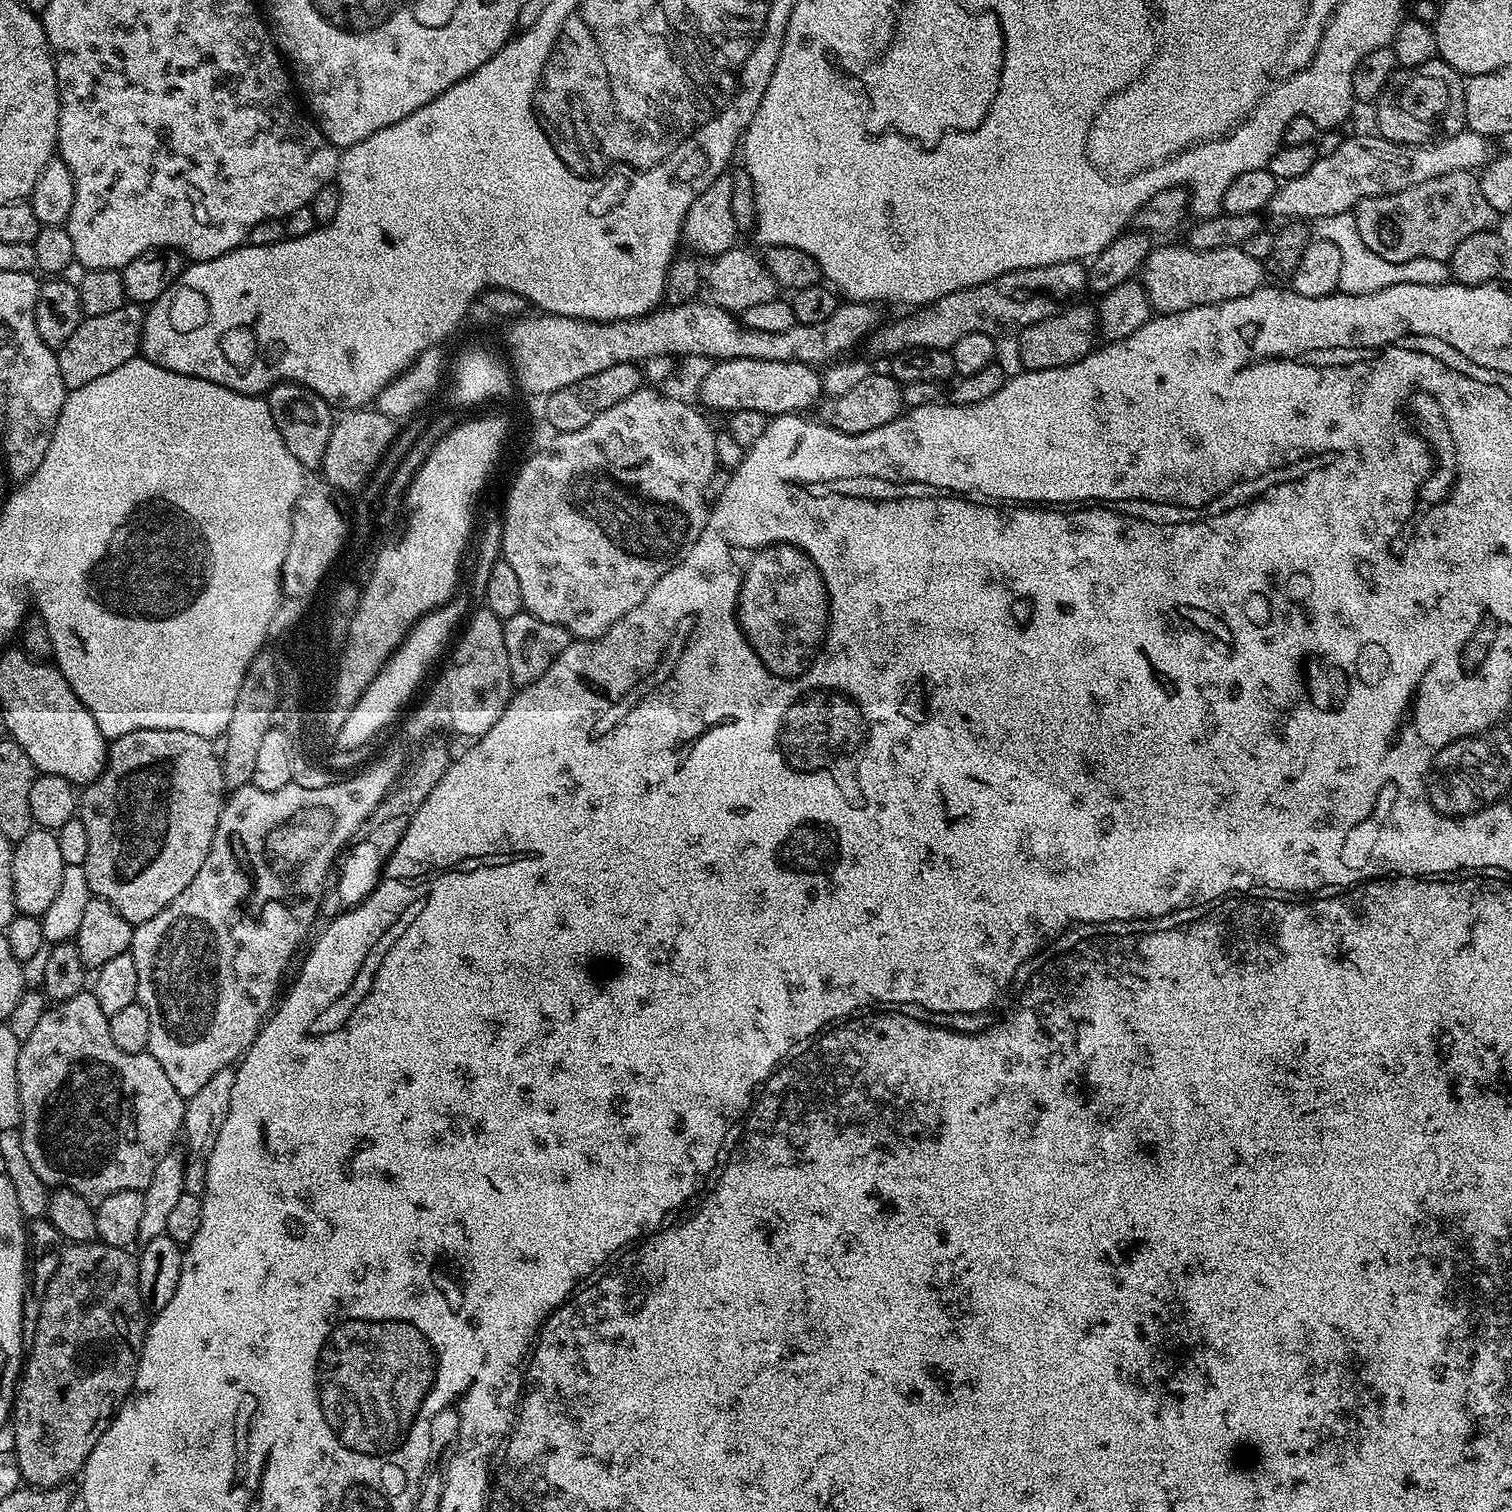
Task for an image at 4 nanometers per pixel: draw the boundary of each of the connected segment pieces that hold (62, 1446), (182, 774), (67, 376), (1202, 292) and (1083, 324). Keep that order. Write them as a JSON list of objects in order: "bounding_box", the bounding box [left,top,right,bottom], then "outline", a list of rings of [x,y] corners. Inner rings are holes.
[{"bounding_box":[10,1242,146,1488],"outline":[[[72,1242],[61,1251],[58,1270],[54,1270],[54,1278],[42,1289],[44,1300],[39,1301],[40,1313],[36,1316],[36,1331],[30,1336],[30,1351],[26,1356],[26,1363],[22,1368],[22,1379],[18,1384],[18,1391],[14,1397],[14,1407],[10,1417],[10,1429],[16,1439],[14,1455],[22,1473],[25,1485],[33,1488],[59,1488],[72,1476],[68,1467],[72,1464],[72,1456],[77,1462],[83,1461],[87,1453],[94,1450],[94,1446],[108,1429],[108,1422],[116,1415],[122,1401],[133,1391],[136,1383],[136,1368],[140,1364],[140,1352],[144,1348],[146,1335],[146,1309],[142,1298],[138,1294],[138,1266],[137,1257],[131,1256],[128,1248],[115,1248],[103,1242]]]},{"bounding_box":[78,728,226,925],"outline":[[[143,728],[134,730],[130,734],[122,734],[118,739],[111,741],[108,746],[108,760],[98,779],[92,781],[79,793],[78,818],[86,826],[86,838],[90,838],[90,850],[86,850],[86,862],[83,864],[89,890],[93,897],[110,902],[122,918],[132,925],[138,925],[154,918],[171,900],[178,898],[190,882],[194,882],[194,874],[202,872],[202,862],[212,855],[212,843],[218,826],[220,811],[224,808],[226,789],[223,782],[223,766],[221,757],[214,754],[212,740],[206,736],[190,734],[190,730],[162,730],[161,728]]]},{"bounding_box":[55,302,145,389],"outline":[[[125,302],[120,309],[113,310],[110,314],[85,315],[78,330],[74,330],[70,338],[66,338],[64,345],[55,349],[58,370],[62,374],[65,389],[86,386],[86,382],[94,382],[94,378],[102,378],[102,374],[110,374],[110,370],[118,370],[122,362],[133,360],[140,352],[144,314],[145,309],[141,305]]]},{"bounding_box":[1138,244,1265,316],"outline":[[[1168,244],[1165,248],[1153,247],[1152,253],[1144,260],[1138,279],[1150,298],[1153,313],[1169,316],[1198,306],[1221,304],[1257,292],[1265,283],[1265,265],[1250,258],[1243,247],[1194,250],[1180,244]]]},{"bounding_box":[1016,302,1098,372],"outline":[[[1084,302],[1064,306],[1059,312],[1046,317],[1045,320],[1039,320],[1026,326],[1018,334],[1017,340],[1020,341],[1016,344],[1016,352],[1020,355],[1020,360],[1024,363],[1023,367],[1027,371],[1037,372],[1070,366],[1094,351],[1098,344],[1096,309],[1091,303],[1089,305],[1080,303]]]}]

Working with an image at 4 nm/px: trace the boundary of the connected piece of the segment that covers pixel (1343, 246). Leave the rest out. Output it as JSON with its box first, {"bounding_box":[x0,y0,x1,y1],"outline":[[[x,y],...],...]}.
{"bounding_box":[1312,211,1450,296],"outline":[[[1351,211],[1342,214],[1315,217],[1312,224],[1317,239],[1332,242],[1342,251],[1342,267],[1338,290],[1347,296],[1365,296],[1378,290],[1393,288],[1396,285],[1440,285],[1450,278],[1449,265],[1434,258],[1416,258],[1409,262],[1387,262],[1375,254],[1358,234],[1357,220]]]}

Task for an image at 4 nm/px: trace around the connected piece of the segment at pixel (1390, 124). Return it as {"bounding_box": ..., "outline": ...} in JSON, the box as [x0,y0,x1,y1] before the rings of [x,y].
{"bounding_box":[1374,58,1465,144],"outline":[[[1439,58],[1413,68],[1397,67],[1388,79],[1388,85],[1381,90],[1380,95],[1374,101],[1379,135],[1389,140],[1391,144],[1427,144],[1445,140],[1448,136],[1465,131],[1464,81],[1465,77],[1461,73],[1454,71]]]}

